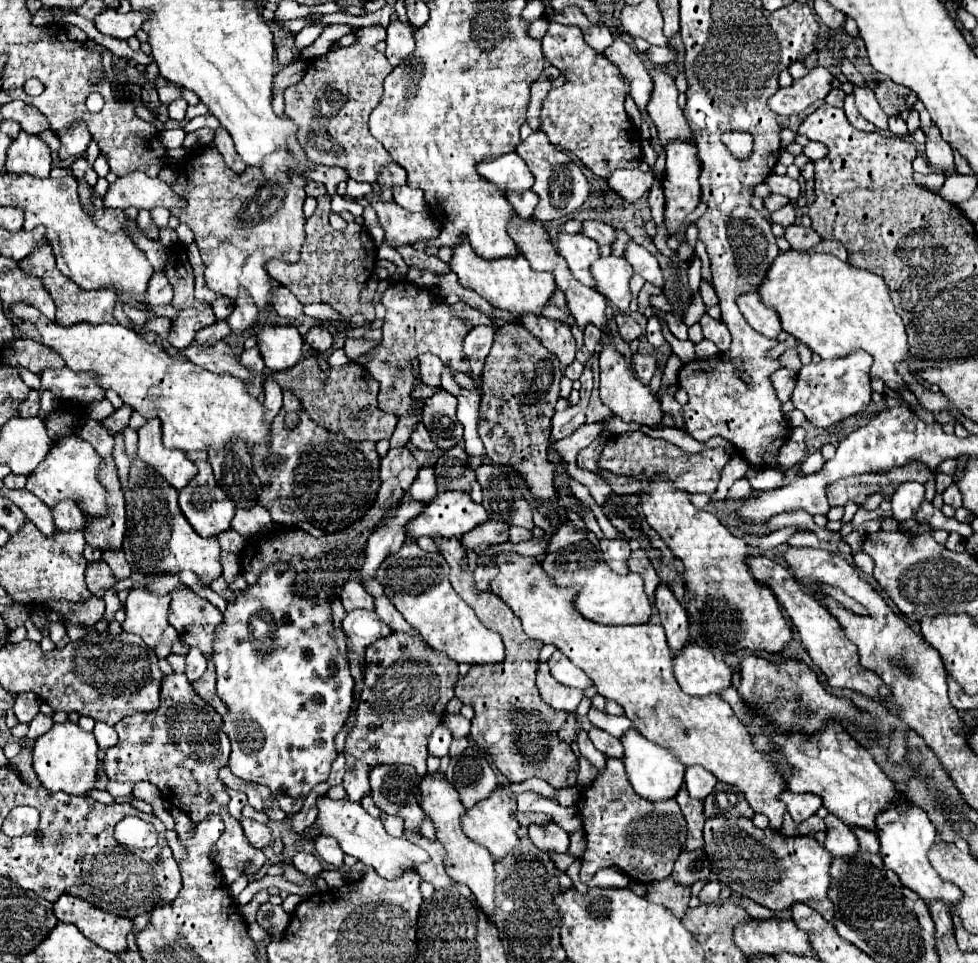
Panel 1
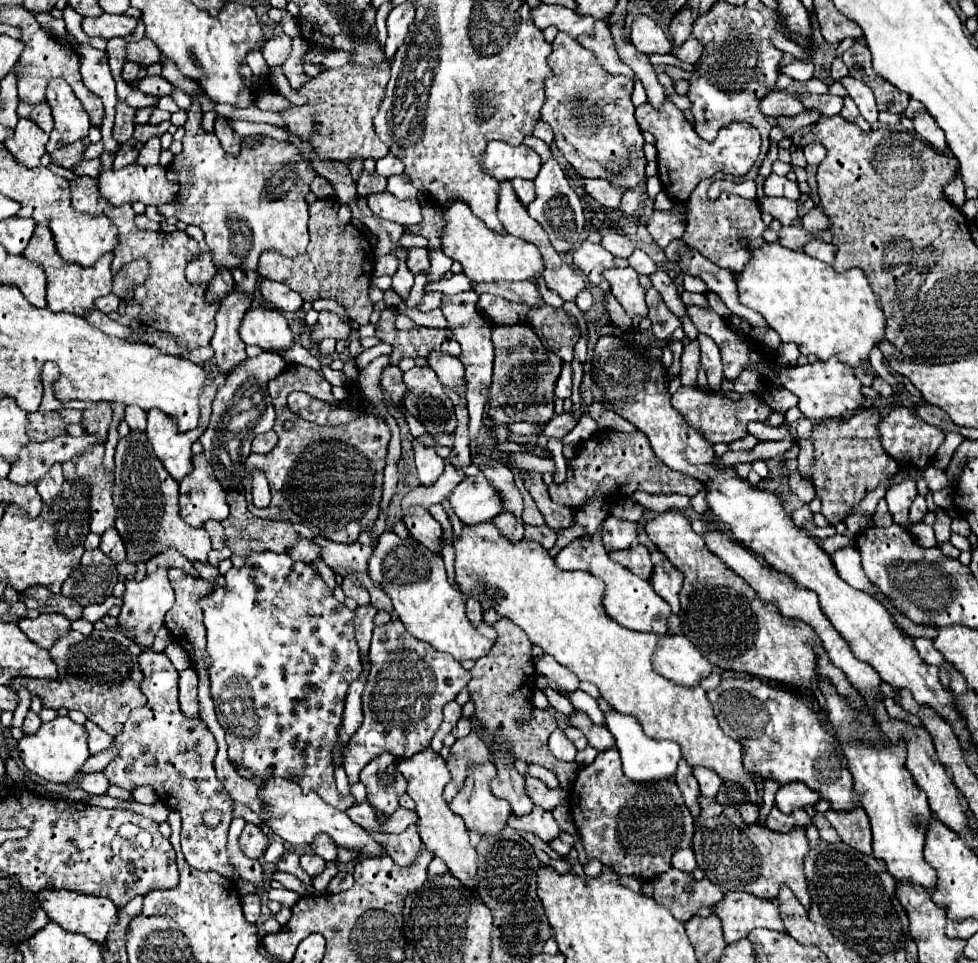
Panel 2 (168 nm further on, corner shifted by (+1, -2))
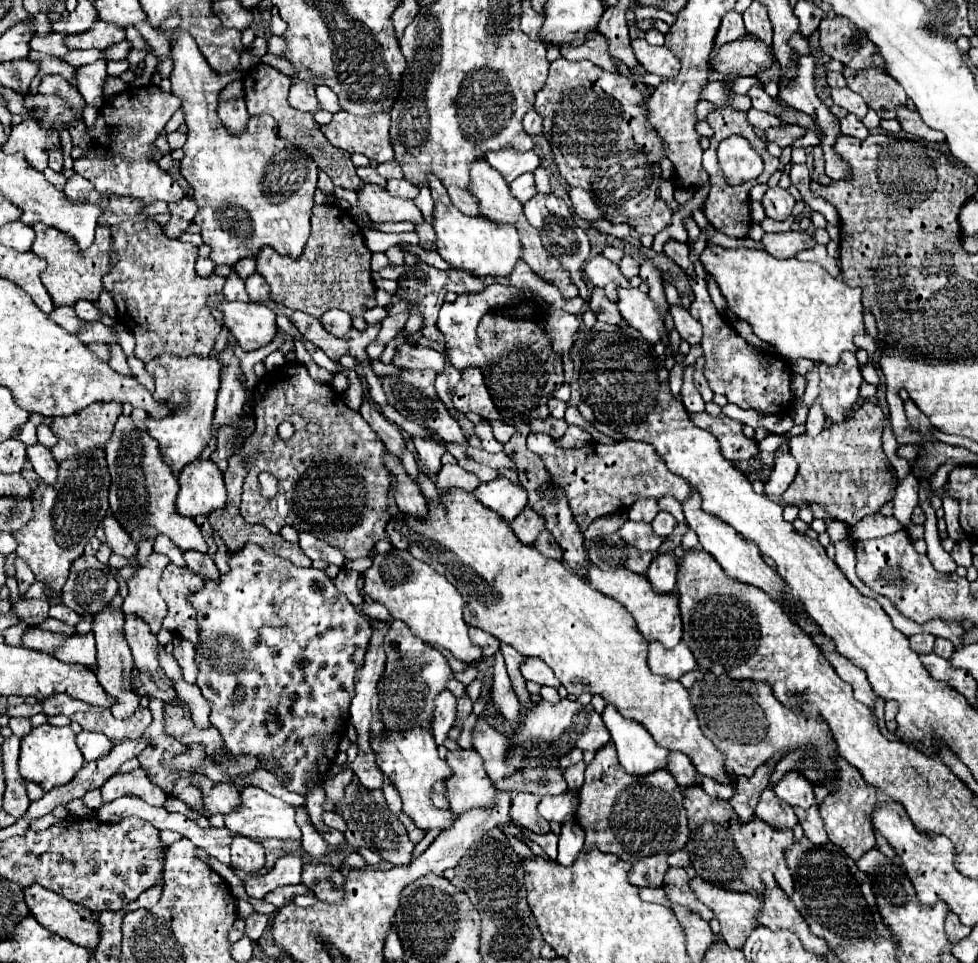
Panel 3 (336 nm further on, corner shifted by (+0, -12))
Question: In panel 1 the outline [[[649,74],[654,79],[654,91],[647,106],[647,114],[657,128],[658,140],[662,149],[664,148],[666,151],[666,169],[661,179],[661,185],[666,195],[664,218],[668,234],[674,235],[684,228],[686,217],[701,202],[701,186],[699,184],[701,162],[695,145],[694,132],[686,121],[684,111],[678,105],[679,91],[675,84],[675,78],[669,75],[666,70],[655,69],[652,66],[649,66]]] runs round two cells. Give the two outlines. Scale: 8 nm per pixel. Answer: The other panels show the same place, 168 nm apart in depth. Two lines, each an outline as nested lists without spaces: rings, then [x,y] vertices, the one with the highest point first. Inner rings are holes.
[[[649,66],[649,74],[654,79],[654,91],[647,106],[647,114],[657,128],[662,149],[676,141],[695,144],[694,132],[678,105],[679,91],[675,78],[666,70],[652,66]]]
[[[672,142],[670,145],[665,146],[665,151],[666,169],[661,179],[661,185],[666,195],[664,218],[668,234],[674,235],[684,228],[686,217],[701,202],[701,186],[699,184],[701,162],[698,156],[697,146],[690,142]]]

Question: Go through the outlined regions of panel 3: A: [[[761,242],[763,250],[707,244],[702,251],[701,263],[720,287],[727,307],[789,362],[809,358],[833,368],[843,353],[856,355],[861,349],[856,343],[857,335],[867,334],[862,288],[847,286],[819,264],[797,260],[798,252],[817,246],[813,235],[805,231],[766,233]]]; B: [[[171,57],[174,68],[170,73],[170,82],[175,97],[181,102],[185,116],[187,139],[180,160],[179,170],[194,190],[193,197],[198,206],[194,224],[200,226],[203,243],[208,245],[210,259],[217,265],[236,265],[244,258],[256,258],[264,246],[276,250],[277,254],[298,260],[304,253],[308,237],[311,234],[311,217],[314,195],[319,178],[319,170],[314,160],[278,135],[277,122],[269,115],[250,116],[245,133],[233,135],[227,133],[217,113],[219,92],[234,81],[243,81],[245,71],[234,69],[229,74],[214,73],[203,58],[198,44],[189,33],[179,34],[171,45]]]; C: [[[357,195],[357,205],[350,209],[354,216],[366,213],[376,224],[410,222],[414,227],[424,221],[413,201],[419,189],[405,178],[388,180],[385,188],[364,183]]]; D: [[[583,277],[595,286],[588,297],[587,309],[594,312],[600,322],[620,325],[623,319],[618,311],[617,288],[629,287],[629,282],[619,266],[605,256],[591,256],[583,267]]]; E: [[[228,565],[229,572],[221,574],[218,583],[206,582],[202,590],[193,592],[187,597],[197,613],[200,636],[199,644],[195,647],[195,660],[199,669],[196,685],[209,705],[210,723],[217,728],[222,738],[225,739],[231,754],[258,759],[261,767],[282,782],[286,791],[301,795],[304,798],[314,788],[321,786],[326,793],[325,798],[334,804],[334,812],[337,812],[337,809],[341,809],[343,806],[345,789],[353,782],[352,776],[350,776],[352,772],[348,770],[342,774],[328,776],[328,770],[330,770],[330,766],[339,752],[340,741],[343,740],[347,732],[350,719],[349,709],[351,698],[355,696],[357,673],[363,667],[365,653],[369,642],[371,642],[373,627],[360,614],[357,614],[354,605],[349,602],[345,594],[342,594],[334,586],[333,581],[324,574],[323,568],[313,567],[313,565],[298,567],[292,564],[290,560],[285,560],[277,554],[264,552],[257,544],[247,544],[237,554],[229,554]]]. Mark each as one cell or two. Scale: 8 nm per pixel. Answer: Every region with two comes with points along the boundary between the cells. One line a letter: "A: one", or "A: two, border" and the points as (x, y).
A: two, border (764, 249), (778, 258), (794, 258)
B: one
C: two, border (384, 189), (394, 196), (412, 200)
D: two, border (595, 287), (602, 288), (605, 294), (616, 302)
E: one

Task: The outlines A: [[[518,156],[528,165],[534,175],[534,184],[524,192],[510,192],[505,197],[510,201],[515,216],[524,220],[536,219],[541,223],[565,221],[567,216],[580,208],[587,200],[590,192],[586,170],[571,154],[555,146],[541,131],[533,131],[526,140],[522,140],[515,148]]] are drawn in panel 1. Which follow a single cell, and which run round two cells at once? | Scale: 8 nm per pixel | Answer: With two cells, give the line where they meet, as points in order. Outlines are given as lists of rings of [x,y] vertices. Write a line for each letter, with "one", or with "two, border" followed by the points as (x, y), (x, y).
A: two, border (531, 188), (538, 196), (538, 201), (532, 214), (534, 217)

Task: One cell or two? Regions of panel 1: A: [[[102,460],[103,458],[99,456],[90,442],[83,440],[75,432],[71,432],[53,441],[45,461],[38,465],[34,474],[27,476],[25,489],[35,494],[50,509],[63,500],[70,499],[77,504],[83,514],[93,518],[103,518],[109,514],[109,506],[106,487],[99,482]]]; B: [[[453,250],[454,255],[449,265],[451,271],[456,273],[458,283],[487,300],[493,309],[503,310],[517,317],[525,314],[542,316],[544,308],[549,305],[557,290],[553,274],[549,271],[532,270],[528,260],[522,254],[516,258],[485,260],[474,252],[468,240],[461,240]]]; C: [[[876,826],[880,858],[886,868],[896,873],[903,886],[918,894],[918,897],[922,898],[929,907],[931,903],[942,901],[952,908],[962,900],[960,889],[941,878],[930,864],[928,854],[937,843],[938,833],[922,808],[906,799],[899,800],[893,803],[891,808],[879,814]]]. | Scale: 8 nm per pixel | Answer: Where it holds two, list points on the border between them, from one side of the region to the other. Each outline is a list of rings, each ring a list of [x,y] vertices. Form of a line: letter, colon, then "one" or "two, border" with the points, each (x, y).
A: one
B: one
C: one

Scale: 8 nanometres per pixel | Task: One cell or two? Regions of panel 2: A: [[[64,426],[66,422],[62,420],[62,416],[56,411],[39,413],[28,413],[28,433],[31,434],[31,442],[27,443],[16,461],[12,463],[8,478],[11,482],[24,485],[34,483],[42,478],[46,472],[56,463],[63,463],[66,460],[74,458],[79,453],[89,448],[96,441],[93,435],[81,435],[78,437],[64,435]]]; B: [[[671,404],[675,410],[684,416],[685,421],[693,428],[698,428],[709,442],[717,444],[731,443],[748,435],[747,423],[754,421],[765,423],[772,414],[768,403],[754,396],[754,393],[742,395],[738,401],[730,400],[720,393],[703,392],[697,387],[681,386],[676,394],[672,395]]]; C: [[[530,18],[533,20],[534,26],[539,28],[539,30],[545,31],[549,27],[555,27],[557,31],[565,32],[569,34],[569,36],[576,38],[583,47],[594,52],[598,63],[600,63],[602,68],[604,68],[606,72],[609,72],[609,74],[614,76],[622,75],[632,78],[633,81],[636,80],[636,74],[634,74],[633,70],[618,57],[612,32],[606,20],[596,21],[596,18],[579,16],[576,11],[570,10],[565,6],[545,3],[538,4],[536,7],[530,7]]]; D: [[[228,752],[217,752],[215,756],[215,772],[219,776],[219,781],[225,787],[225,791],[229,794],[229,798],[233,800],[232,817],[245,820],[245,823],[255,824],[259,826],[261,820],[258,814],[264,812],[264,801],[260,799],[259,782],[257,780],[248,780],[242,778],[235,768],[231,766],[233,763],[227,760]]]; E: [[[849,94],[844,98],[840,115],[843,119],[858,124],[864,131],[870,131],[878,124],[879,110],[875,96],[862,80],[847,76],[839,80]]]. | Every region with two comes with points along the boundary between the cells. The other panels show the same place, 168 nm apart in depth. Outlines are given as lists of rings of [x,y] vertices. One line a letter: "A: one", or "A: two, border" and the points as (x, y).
A: two, border (63, 435), (59, 434), (44, 440), (31, 440)
B: one
C: two, border (596, 21), (593, 24), (593, 31), (591, 33), (584, 32), (575, 37)
D: two, border (234, 803), (242, 803), (257, 814)
E: two, border (848, 96), (856, 105), (860, 115), (873, 126)

